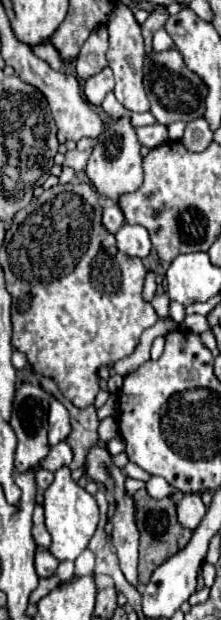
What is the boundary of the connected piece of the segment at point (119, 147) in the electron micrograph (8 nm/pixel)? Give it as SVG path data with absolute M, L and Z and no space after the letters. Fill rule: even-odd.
M119 118L119 120L113 120L105 134L99 136L95 148L93 148L93 154L87 162L87 168L85 168L85 174L89 178L89 182L95 186L95 190L111 200L119 200L119 196L123 194L129 194L129 192L135 192L141 184L143 184L143 170L141 170L141 144L135 136L135 128L131 126L129 118Z

